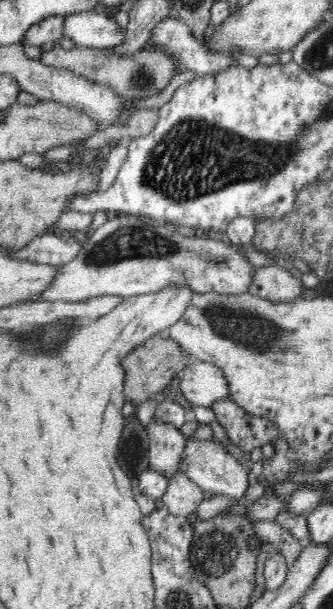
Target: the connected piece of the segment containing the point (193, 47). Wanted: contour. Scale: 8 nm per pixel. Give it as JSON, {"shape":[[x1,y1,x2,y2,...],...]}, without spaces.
{"shape":[[168,16,157,22,151,30,149,42,159,46,160,50,170,54,180,68,188,70,198,70,198,75,216,75,228,70,230,66,236,63,230,58,225,57,222,52,211,52,204,49,203,43,199,41,199,37,194,37,192,29,179,19,178,17]]}

